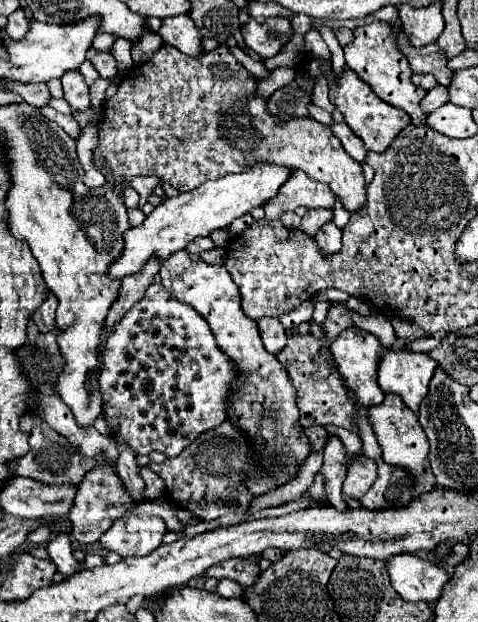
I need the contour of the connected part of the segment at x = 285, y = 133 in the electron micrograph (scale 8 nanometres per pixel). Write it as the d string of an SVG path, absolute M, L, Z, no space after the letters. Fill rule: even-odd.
M164 44L148 62L134 66L132 72L122 78L116 96L104 102L104 120L98 126L98 148L94 152L96 166L116 184L118 192L122 192L120 182L130 182L134 176L164 176L164 182L172 188L188 192L206 180L216 180L230 172L242 172L258 162L290 166L304 170L312 180L326 182L348 212L358 212L366 202L362 164L346 154L340 140L328 130L328 126L322 126L314 118L280 122L266 112L266 100L256 98L254 92L256 78L228 52L226 46L206 52L200 58L192 58L174 46ZM100 158L106 158L112 174L102 168Z

